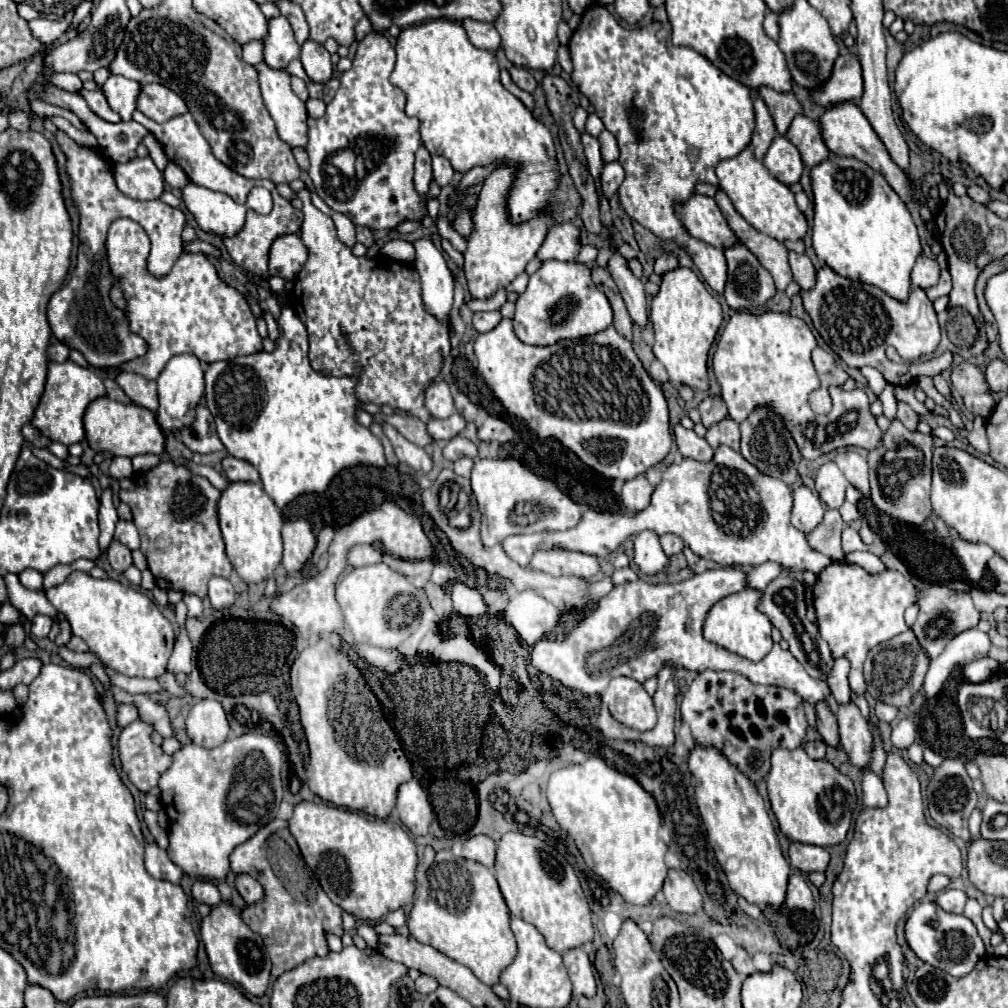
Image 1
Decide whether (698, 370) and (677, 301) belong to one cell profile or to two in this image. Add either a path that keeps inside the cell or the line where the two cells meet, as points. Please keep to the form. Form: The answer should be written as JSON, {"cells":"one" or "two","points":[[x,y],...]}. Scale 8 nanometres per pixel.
{"cells":"one","points":[[680,340]]}

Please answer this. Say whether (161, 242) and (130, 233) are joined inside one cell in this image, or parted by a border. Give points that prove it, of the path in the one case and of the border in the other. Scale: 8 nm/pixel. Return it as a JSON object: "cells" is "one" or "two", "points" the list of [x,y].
{"cells":"two","points":[[107,248],[106,240],[110,226],[116,220],[122,218],[133,220],[144,228],[151,242],[146,267]]}

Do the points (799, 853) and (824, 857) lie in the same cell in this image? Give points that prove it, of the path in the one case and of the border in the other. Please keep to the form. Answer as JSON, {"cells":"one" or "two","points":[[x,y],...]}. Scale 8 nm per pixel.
{"cells":"one","points":[[809,851]]}

